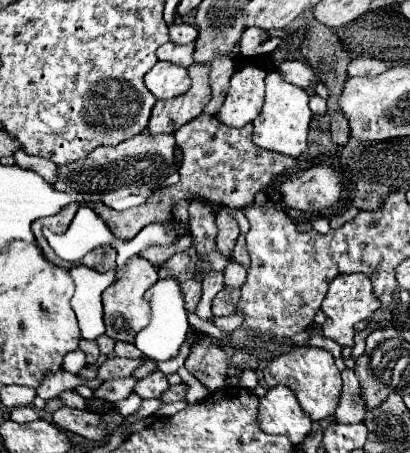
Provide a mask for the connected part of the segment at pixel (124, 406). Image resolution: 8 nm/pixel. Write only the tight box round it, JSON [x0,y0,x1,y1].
[115,393,141,417]

